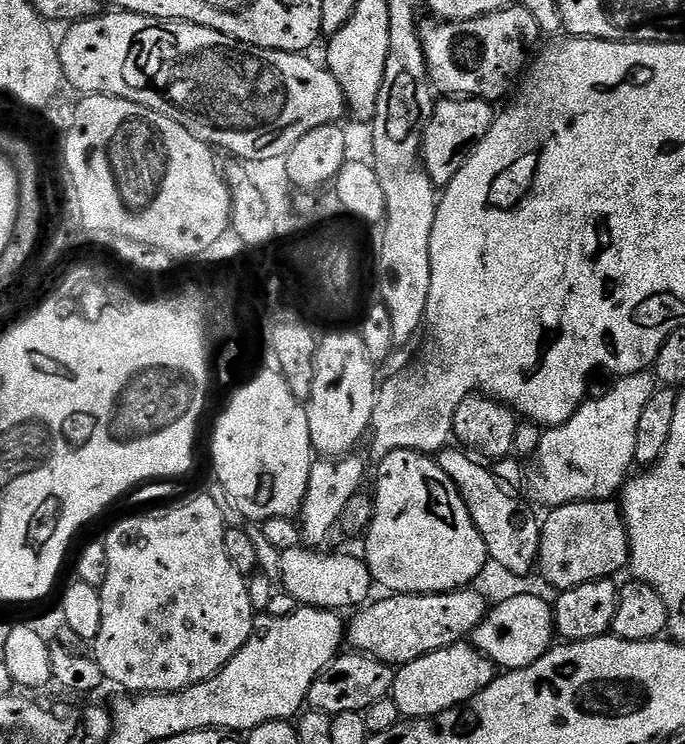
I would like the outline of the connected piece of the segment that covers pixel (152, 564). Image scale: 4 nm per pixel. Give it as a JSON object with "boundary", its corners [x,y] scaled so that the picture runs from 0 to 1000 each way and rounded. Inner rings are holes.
{"boundary":[[[293,664],[270,677],[257,677],[241,688],[225,690],[223,694],[187,694],[159,712],[158,722],[150,722],[149,730],[153,734],[159,766],[155,770],[153,785],[145,790],[149,804],[149,847],[143,847],[137,862],[137,886],[159,921],[171,919],[172,923],[182,925],[180,929],[187,933],[263,930],[267,925],[292,919],[296,914],[318,906],[333,894],[336,884],[342,884],[342,879],[347,879],[347,874],[353,874],[353,868],[371,853],[371,821],[362,797],[364,781],[353,772],[347,772],[347,766],[342,766],[342,759],[330,745],[327,711],[324,687],[312,675],[312,669]]]}

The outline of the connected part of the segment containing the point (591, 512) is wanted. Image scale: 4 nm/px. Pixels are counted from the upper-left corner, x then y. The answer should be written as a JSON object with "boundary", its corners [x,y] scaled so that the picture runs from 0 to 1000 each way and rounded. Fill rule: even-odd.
{"boundary":[[[898,671],[850,672],[845,677],[804,684],[799,692],[793,695],[788,711],[785,769],[812,793],[885,780],[918,762],[917,714],[907,679]]]}

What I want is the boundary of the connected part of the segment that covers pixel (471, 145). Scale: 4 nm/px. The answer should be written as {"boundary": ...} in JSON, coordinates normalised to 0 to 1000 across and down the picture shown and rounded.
{"boundary":[[[648,132],[632,144],[631,156],[619,176],[613,208],[626,241],[638,250],[651,250],[674,228],[692,200],[709,185],[721,160],[721,145],[711,134]]]}

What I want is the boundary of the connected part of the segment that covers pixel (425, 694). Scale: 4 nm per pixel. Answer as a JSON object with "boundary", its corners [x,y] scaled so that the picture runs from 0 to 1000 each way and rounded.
{"boundary":[[[688,864],[658,866],[588,894],[574,907],[569,938],[581,949],[585,964],[638,962],[693,938],[705,925],[715,922],[726,907],[724,894],[711,887],[696,871],[689,870]]]}

